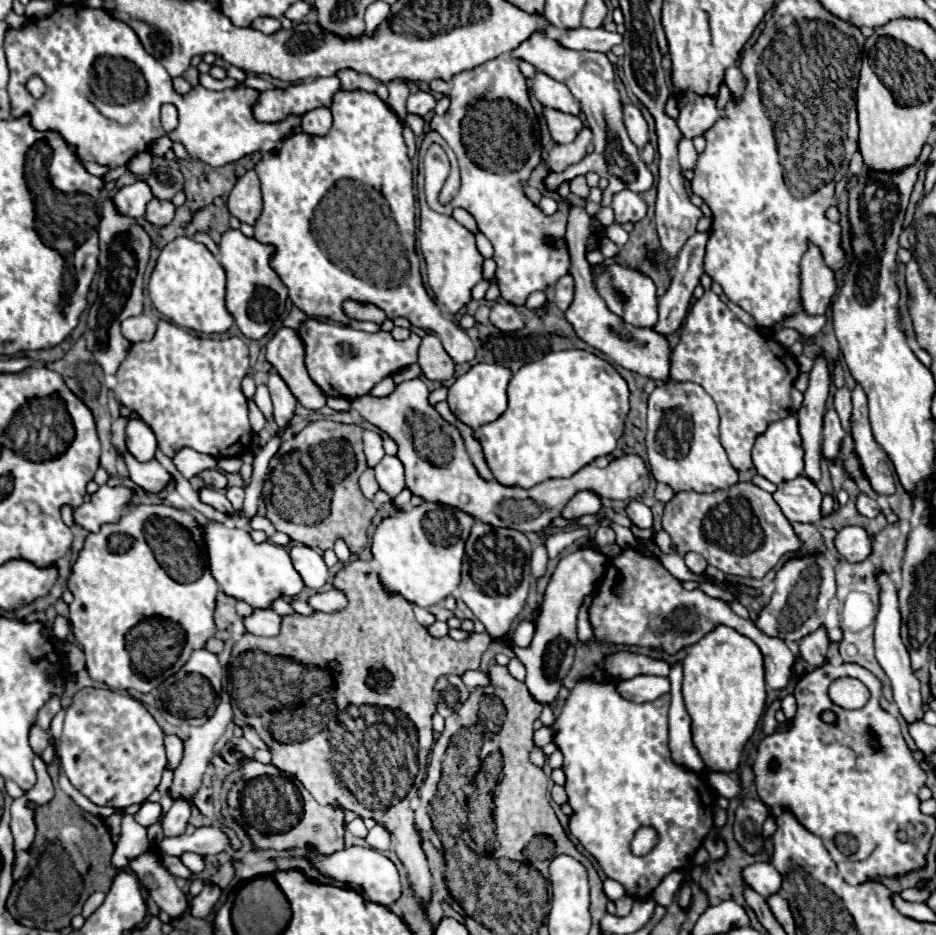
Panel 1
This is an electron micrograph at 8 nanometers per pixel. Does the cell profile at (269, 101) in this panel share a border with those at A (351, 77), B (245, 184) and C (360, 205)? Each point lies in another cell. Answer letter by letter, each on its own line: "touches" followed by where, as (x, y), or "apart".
A: touches (339, 81)
B: apart
C: touches (333, 96)

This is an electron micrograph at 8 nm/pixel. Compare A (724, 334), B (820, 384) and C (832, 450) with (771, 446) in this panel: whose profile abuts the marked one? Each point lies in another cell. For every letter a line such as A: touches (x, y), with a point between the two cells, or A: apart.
A: touches (762, 432)
B: touches (800, 443)
C: apart

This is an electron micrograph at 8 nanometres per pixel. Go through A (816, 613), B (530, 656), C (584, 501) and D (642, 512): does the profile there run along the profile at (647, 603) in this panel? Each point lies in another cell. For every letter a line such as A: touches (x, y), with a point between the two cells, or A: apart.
A: touches (768, 634)
B: touches (602, 576)
C: apart
D: apart

